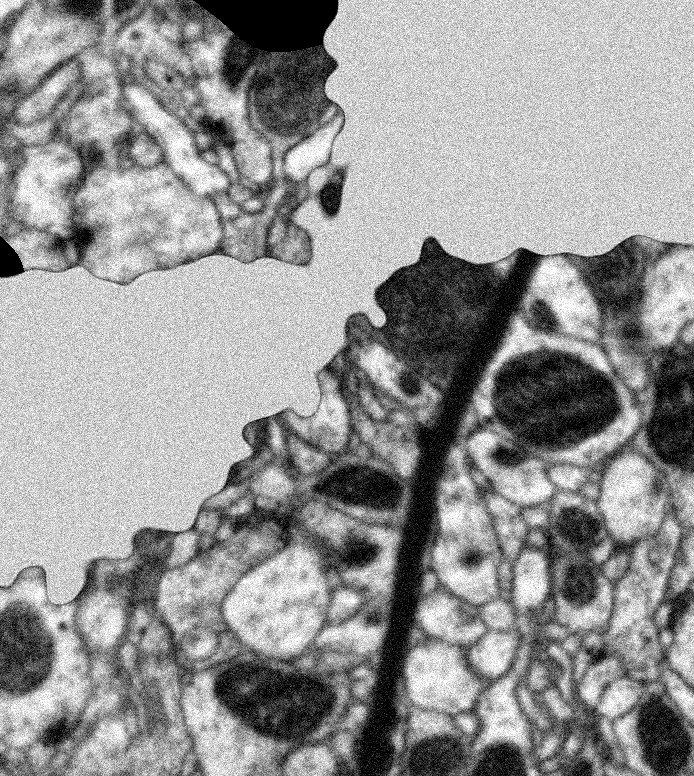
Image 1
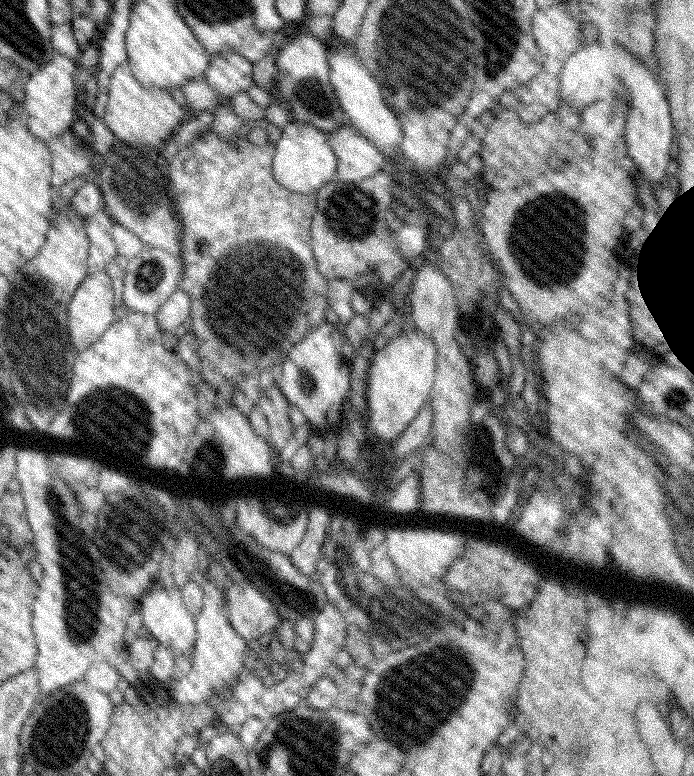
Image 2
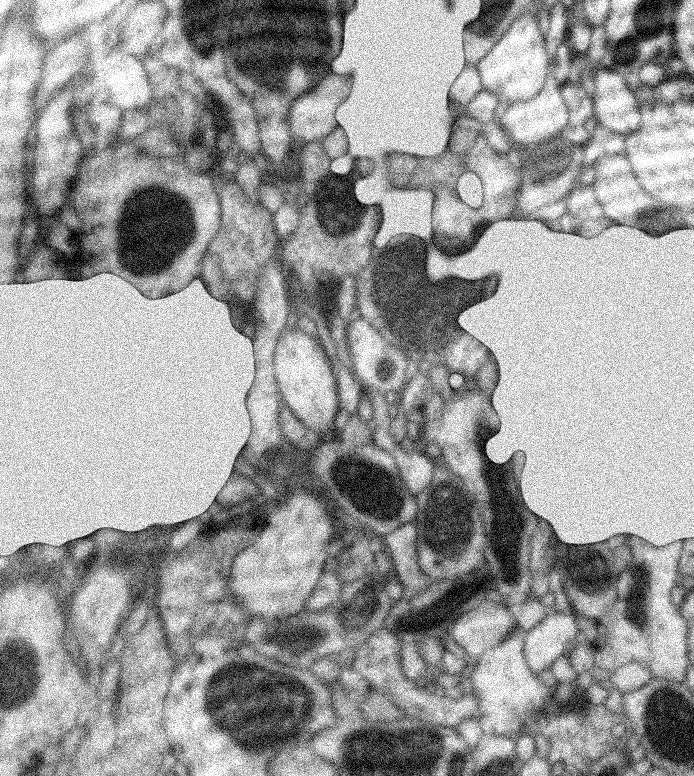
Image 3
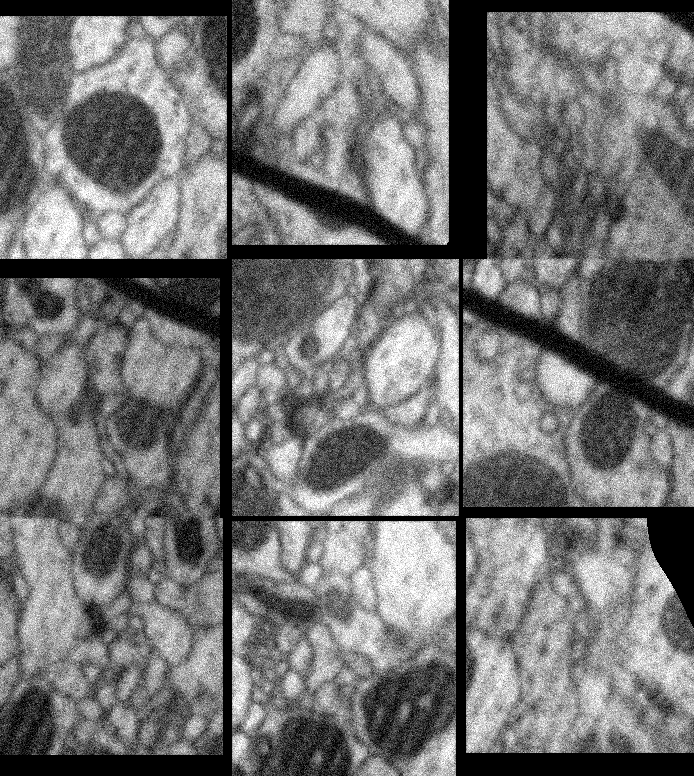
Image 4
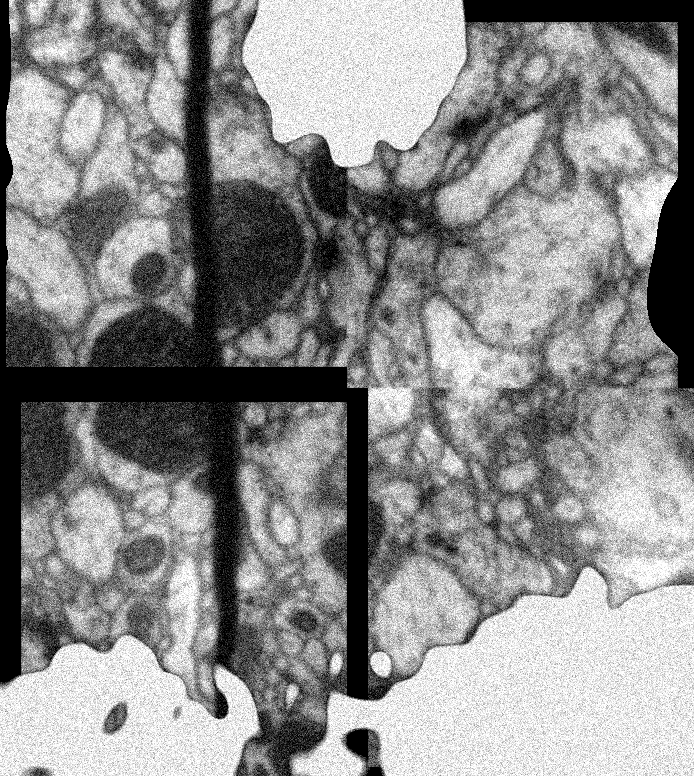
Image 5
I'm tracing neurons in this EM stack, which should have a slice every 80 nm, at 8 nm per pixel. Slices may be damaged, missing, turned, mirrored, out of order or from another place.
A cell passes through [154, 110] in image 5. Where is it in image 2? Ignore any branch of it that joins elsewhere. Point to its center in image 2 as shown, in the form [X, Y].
[141, 115]

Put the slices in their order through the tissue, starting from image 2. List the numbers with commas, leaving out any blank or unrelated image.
2, 3, 4, 1, 5

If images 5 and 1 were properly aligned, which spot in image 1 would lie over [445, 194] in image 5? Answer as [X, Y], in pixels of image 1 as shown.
[225, 182]

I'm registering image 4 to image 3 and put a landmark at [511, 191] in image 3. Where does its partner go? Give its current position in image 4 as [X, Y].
[183, 457]

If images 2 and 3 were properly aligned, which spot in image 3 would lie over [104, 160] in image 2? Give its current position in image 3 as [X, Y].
[573, 144]

